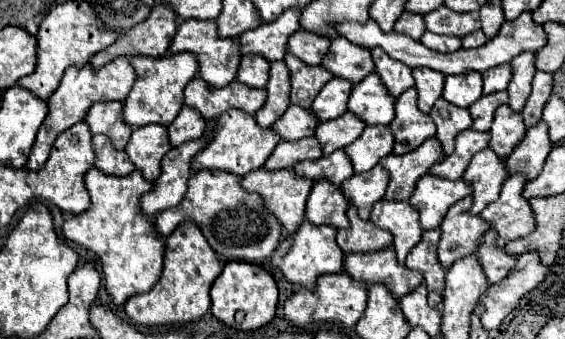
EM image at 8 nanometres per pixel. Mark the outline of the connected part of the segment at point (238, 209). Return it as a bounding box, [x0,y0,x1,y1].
[156,170,282,262]

